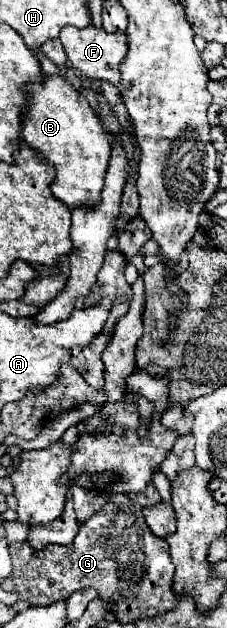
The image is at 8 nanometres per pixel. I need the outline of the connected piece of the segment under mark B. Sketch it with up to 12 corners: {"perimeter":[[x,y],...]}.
{"perimeter":[[60,76],[30,84],[22,140],[56,170],[52,194],[100,206],[112,146]]}

